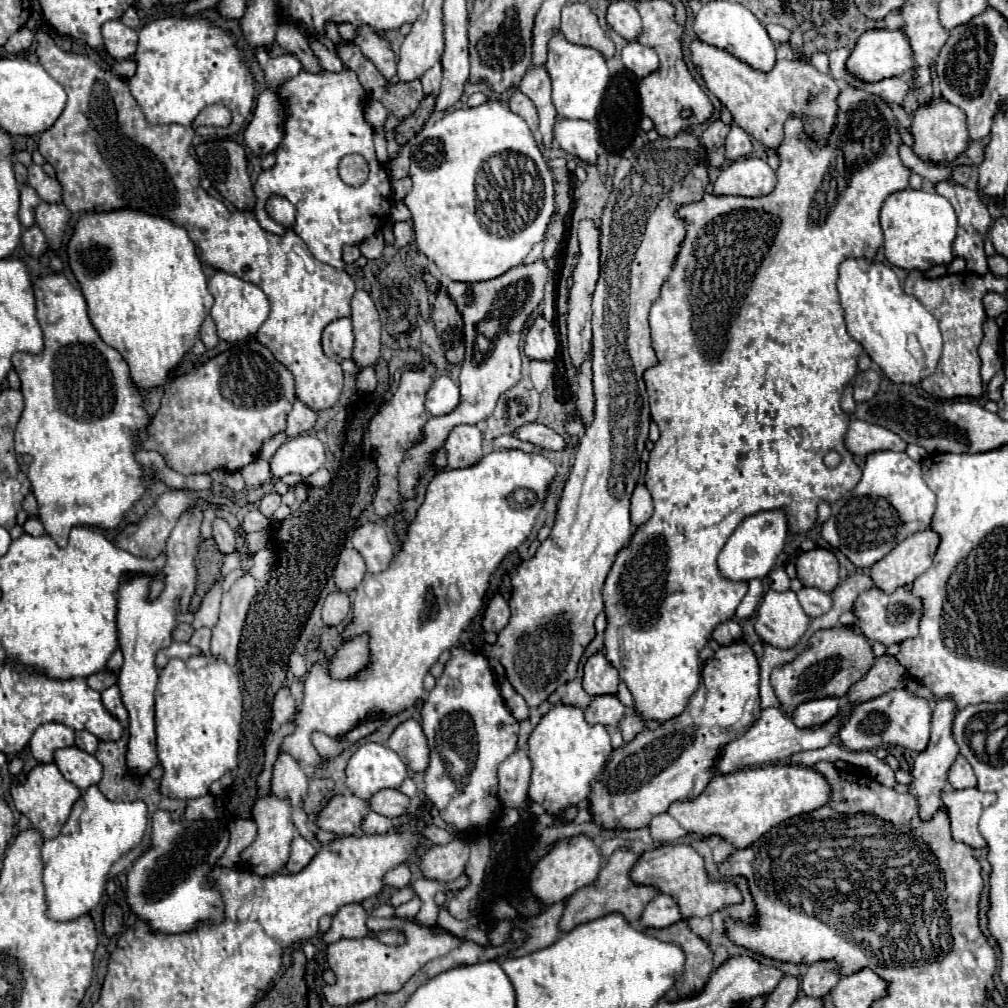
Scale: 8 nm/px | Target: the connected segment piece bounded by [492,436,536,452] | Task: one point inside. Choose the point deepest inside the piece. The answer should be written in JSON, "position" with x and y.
{"position":[502,441]}

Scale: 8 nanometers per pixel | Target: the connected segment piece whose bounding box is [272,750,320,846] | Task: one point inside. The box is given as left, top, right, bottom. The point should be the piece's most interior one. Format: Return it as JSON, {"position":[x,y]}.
{"position":[288,779]}

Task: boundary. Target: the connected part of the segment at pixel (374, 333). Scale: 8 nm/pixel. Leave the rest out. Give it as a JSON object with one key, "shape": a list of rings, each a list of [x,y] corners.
{"shape":[[[358,290],[352,298],[352,326],[354,326],[354,350],[352,360],[358,368],[376,366],[380,358],[380,320],[368,292]]]}

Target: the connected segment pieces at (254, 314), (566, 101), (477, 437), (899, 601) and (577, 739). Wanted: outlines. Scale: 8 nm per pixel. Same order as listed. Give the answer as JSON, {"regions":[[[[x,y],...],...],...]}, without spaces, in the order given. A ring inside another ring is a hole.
{"regions":[[[[216,272],[208,280],[208,290],[214,296],[214,306],[210,310],[210,316],[216,322],[218,338],[222,338],[226,342],[244,342],[244,340],[252,338],[270,314],[270,302],[266,298],[266,294],[252,282],[246,282],[234,274]]],[[[558,34],[548,44],[546,70],[552,78],[552,102],[558,110],[558,116],[592,120],[598,112],[602,94],[610,80],[606,58],[598,50],[594,50],[590,46],[572,44],[562,34]]],[[[456,426],[446,444],[448,468],[466,468],[482,458],[482,434],[476,426]]],[[[870,588],[864,594],[860,594],[860,598],[856,598],[852,612],[858,618],[856,622],[858,630],[870,642],[882,642],[884,646],[900,644],[906,638],[916,636],[918,622],[920,622],[920,598],[916,598],[908,588],[898,588],[892,594],[884,594],[878,588]],[[888,606],[890,606],[890,616],[888,616]]],[[[554,706],[528,738],[528,756],[532,760],[532,782],[528,796],[546,808],[548,814],[558,816],[570,806],[586,800],[590,782],[604,768],[608,754],[612,754],[610,734],[604,726],[590,726],[584,720],[584,710],[574,706]]]]}

